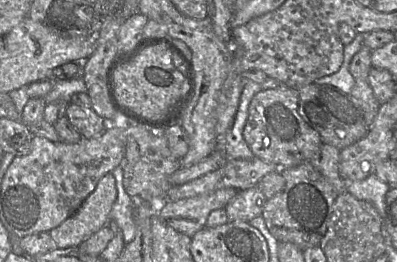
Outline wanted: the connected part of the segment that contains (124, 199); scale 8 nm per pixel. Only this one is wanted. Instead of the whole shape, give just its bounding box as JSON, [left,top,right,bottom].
[109,166,136,244]

